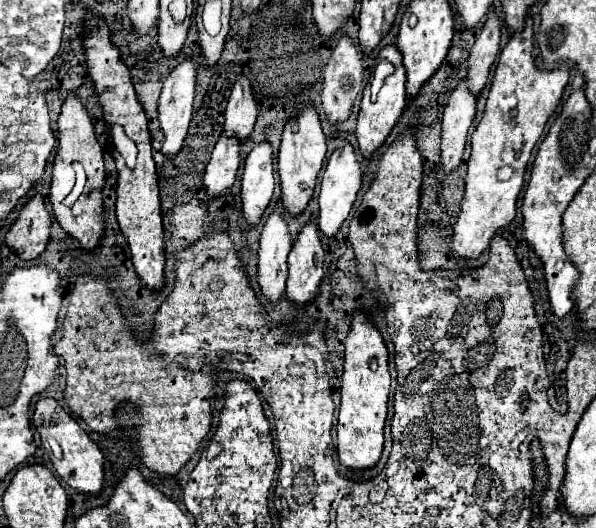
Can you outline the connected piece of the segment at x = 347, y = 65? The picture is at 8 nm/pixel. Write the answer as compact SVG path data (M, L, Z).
M341 37L337 47L331 53L331 59L323 71L323 89L321 89L321 103L323 111L329 119L329 123L343 123L349 119L353 111L353 103L357 95L363 91L363 61L359 51L353 47L353 41L349 37Z

